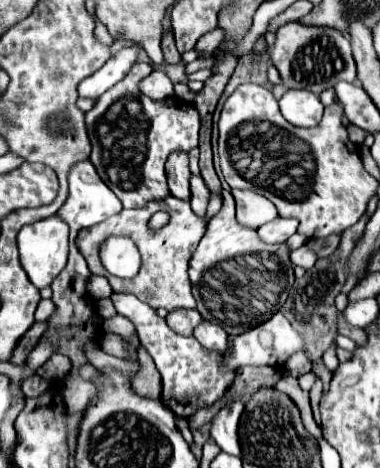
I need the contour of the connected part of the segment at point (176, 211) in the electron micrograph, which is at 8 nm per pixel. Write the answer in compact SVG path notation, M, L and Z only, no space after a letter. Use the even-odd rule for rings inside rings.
M167 197L163 201L147 203L147 207L143 207L143 209L123 209L119 215L105 219L103 223L99 223L95 227L83 229L77 237L77 247L79 247L81 255L85 257L89 269L95 275L103 275L109 281L109 285L113 287L115 293L119 293L119 291L133 293L137 299L145 301L147 305L151 305L155 309L159 309L159 307L165 307L167 311L175 311L179 307L193 309L195 299L193 299L193 293L191 293L191 281L189 281L187 269L189 269L189 259L191 259L197 243L201 241L201 237L205 233L205 227L207 227L207 221L199 219L191 211L189 201ZM157 211L167 211L171 215L171 221L169 221L167 227L153 231L153 229L149 229L147 223L149 223L151 215L157 213ZM113 235L131 237L135 241L139 253L141 253L141 269L133 279L119 279L119 277L107 273L107 269L103 267L103 263L99 259L101 243L105 239L113 237Z

